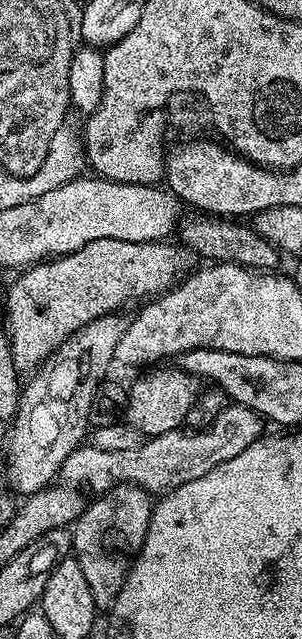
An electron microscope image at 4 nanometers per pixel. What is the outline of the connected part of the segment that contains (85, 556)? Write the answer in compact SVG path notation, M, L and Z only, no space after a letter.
M120 484L93 500L96 501L87 503L72 524L72 556L80 570L84 570L95 609L106 610L118 597L130 565L142 549L150 525L152 500L135 484Z

